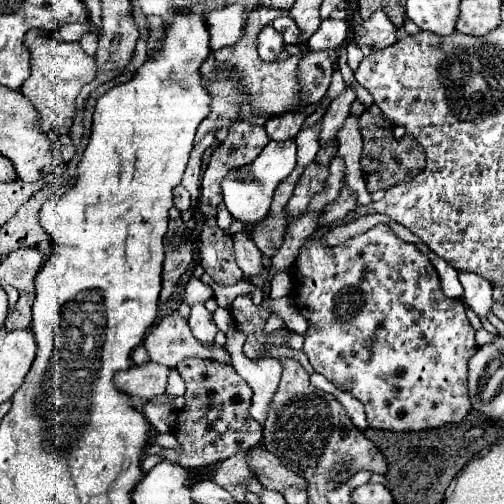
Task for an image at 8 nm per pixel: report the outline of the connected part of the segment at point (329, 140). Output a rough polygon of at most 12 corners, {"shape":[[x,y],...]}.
{"shape":[[354,90],[328,106],[318,132],[322,148],[338,142]]}

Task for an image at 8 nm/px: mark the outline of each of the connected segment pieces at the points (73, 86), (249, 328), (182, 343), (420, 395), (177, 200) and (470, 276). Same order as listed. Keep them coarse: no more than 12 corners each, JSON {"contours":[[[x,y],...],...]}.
{"contours":[[[32,28],[20,92],[38,128],[66,134],[96,64],[78,42]],[[250,296],[232,302],[232,316],[246,332],[244,354],[260,358],[260,348],[282,346],[274,334],[264,336],[268,310]],[[168,314],[144,340],[148,358],[174,368],[190,356],[230,362],[224,348],[204,348],[188,322]],[[388,224],[304,240],[312,368],[370,428],[470,410],[474,328]],[[181,184],[173,190],[173,202],[181,212],[191,210],[191,195]],[[458,272],[462,300],[478,314],[492,308],[492,286],[480,274]]]}

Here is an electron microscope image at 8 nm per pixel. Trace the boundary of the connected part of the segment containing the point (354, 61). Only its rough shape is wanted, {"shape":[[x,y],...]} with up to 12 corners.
{"shape":[[348,44],[348,66],[358,70],[364,54],[356,44]]}

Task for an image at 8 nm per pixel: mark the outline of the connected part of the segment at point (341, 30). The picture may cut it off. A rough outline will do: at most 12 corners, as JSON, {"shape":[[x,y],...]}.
{"shape":[[322,20],[308,48],[338,48],[346,38],[344,20]]}

